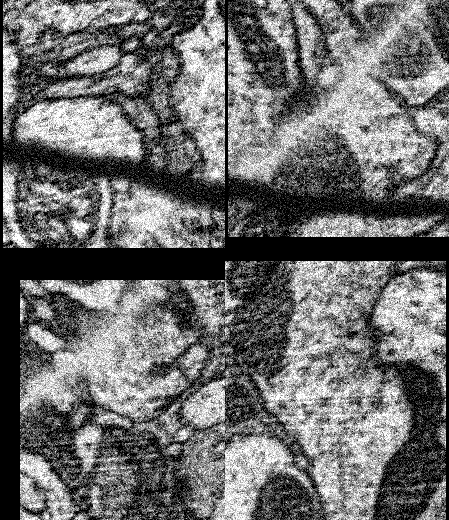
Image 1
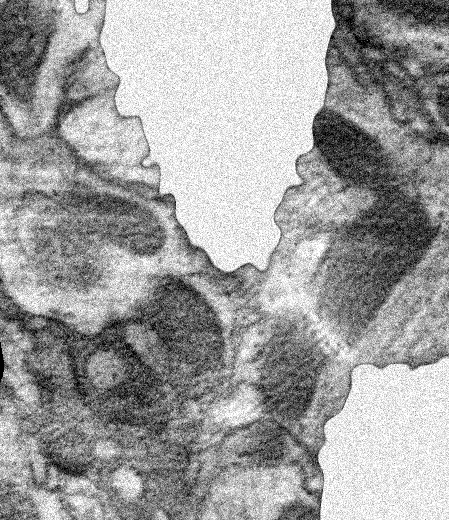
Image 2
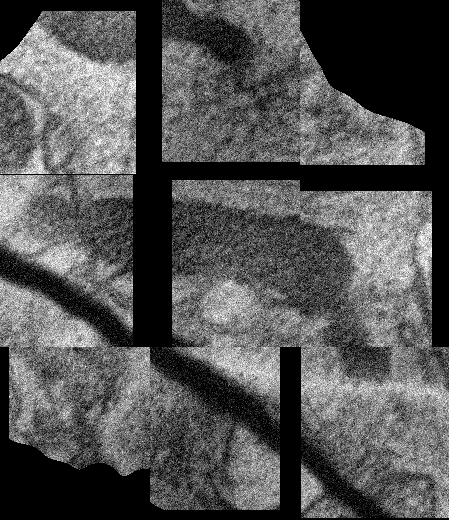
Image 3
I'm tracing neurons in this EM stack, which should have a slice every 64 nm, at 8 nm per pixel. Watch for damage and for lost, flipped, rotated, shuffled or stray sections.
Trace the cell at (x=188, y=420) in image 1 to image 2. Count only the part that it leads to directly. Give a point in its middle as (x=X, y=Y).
(x=244, y=406)

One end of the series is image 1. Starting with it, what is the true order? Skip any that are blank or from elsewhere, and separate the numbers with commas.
1, 3, 2

